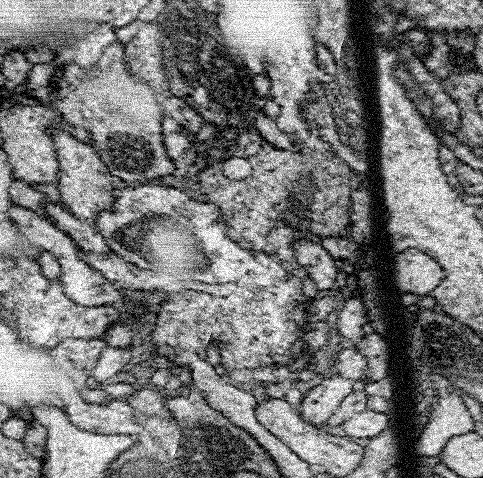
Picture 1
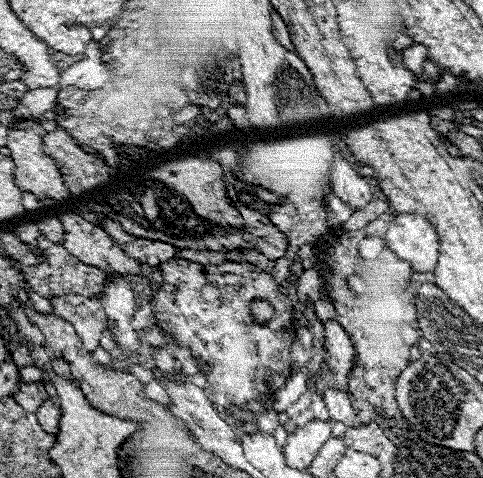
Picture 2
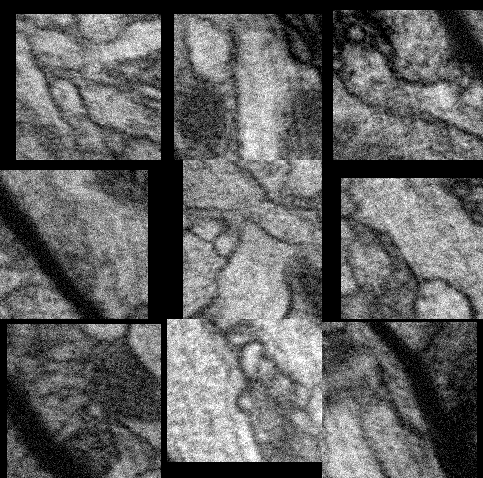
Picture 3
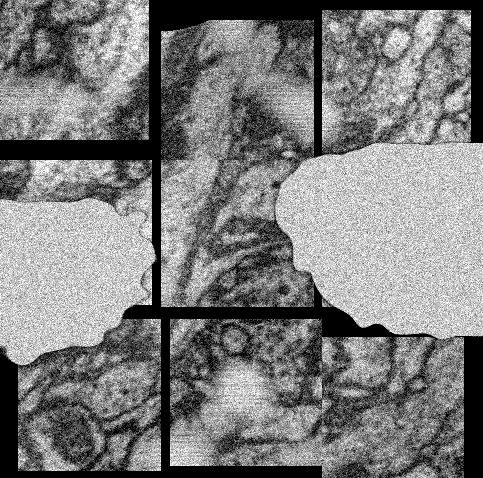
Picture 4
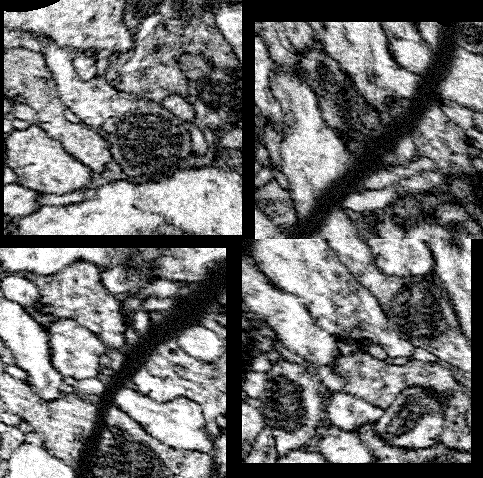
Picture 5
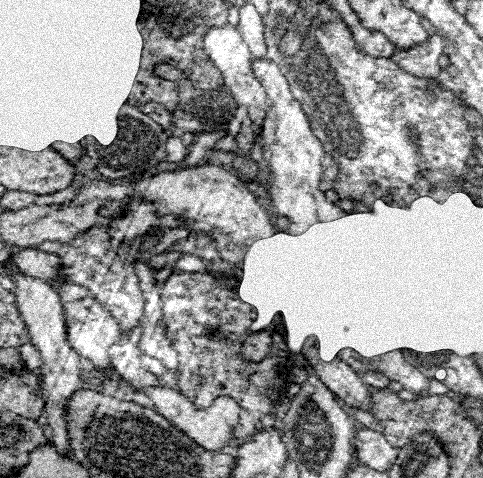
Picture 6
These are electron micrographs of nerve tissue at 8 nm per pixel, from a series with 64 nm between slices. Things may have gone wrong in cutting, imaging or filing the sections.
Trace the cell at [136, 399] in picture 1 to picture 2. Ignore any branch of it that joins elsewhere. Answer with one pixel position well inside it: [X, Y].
[156, 392]

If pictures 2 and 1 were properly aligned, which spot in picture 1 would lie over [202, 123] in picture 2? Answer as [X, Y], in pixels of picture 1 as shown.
[220, 147]

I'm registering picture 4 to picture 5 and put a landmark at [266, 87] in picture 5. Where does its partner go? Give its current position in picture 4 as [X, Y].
[244, 88]

